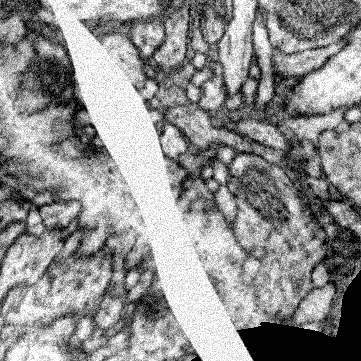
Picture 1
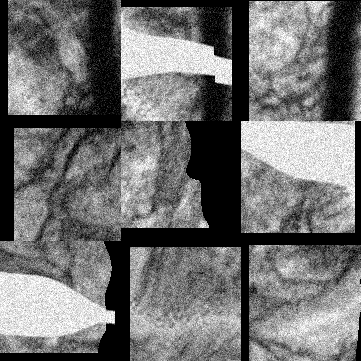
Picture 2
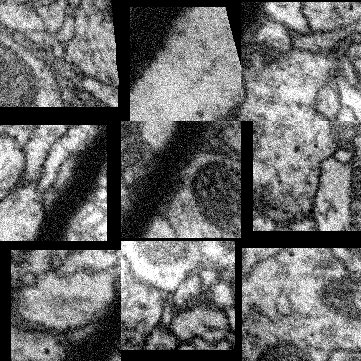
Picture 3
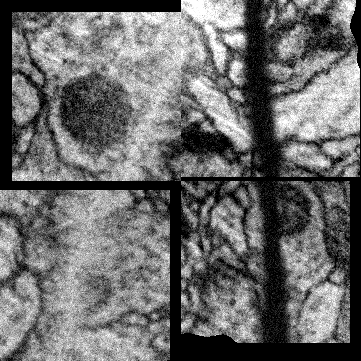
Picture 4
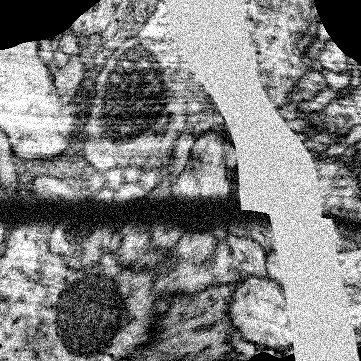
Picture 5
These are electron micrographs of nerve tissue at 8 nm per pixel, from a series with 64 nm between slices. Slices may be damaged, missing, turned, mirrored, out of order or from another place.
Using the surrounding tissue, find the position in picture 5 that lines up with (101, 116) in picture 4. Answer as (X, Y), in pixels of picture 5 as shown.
(89, 312)

